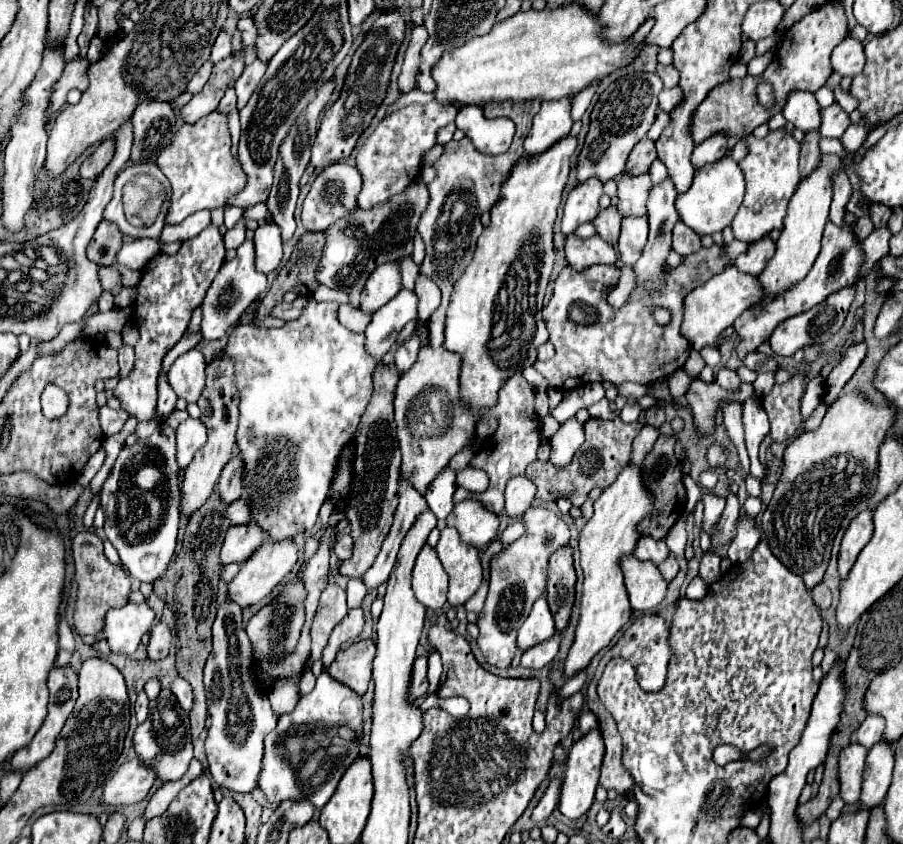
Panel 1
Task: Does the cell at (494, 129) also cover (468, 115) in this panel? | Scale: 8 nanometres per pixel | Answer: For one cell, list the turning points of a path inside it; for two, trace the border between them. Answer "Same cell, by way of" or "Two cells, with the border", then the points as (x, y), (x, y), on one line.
Same cell, by way of (479, 130)

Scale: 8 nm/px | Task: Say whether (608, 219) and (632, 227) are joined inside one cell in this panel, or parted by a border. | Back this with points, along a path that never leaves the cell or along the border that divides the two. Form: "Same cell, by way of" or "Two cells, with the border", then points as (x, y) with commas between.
Two cells, with the border (616, 248), (616, 245), (618, 245), (618, 241), (620, 238), (620, 229), (624, 217)

